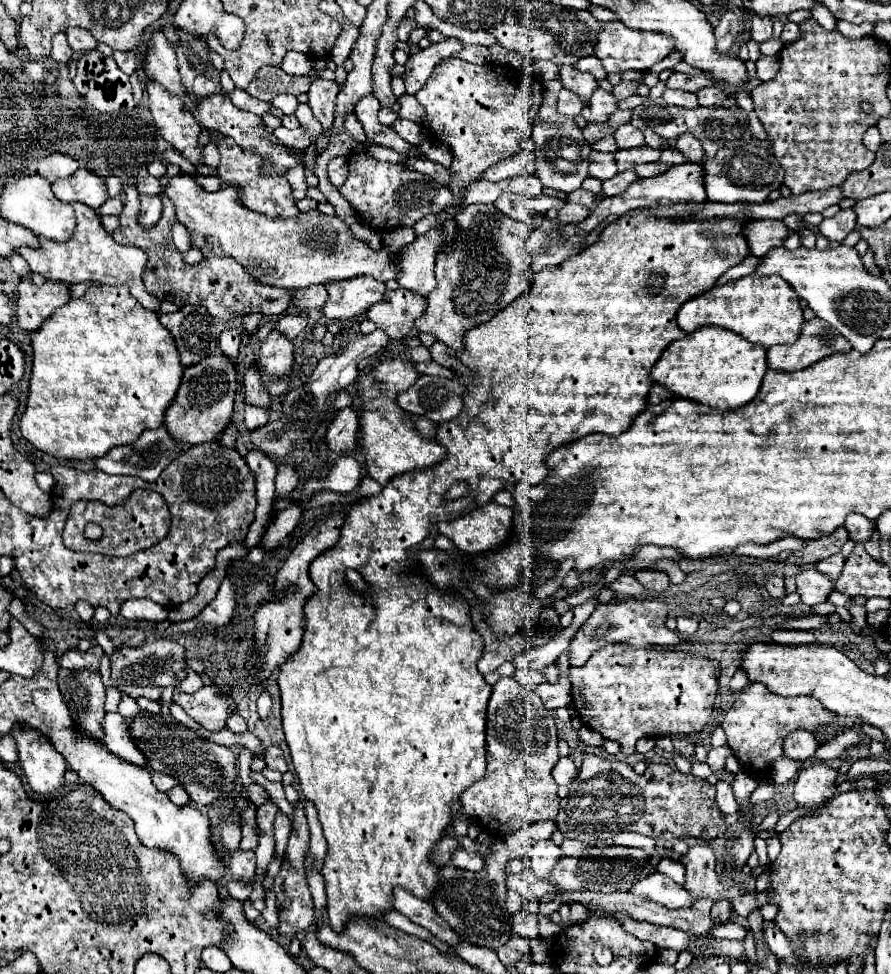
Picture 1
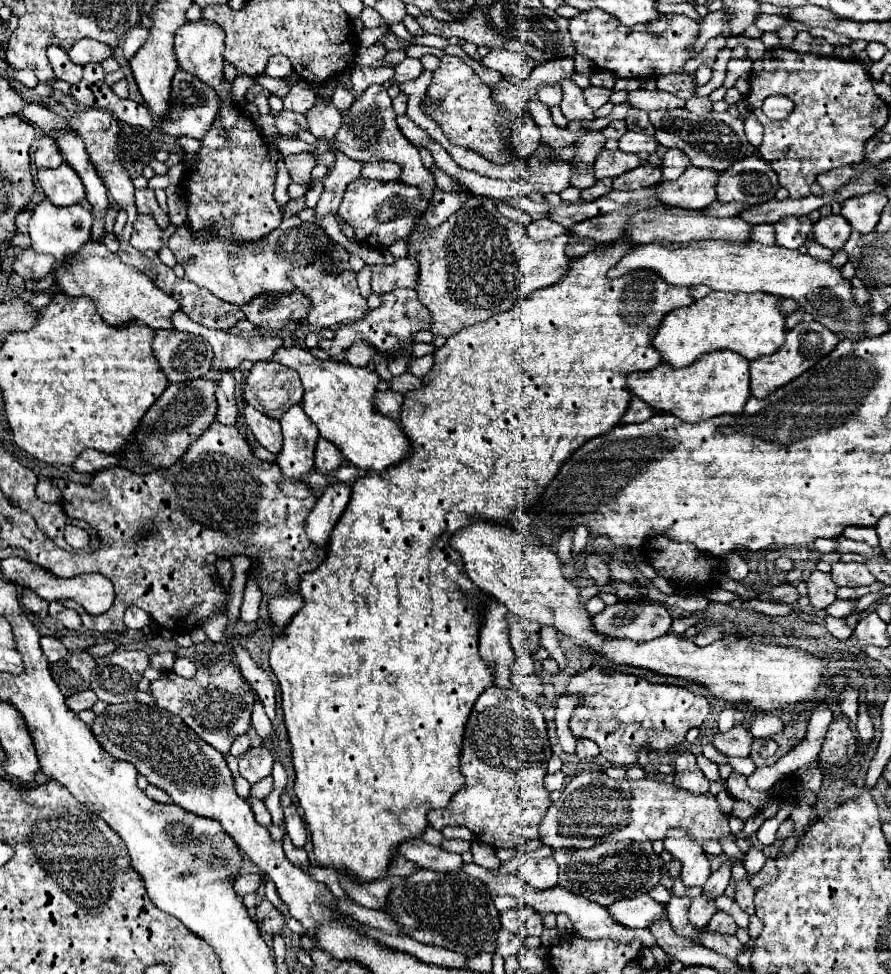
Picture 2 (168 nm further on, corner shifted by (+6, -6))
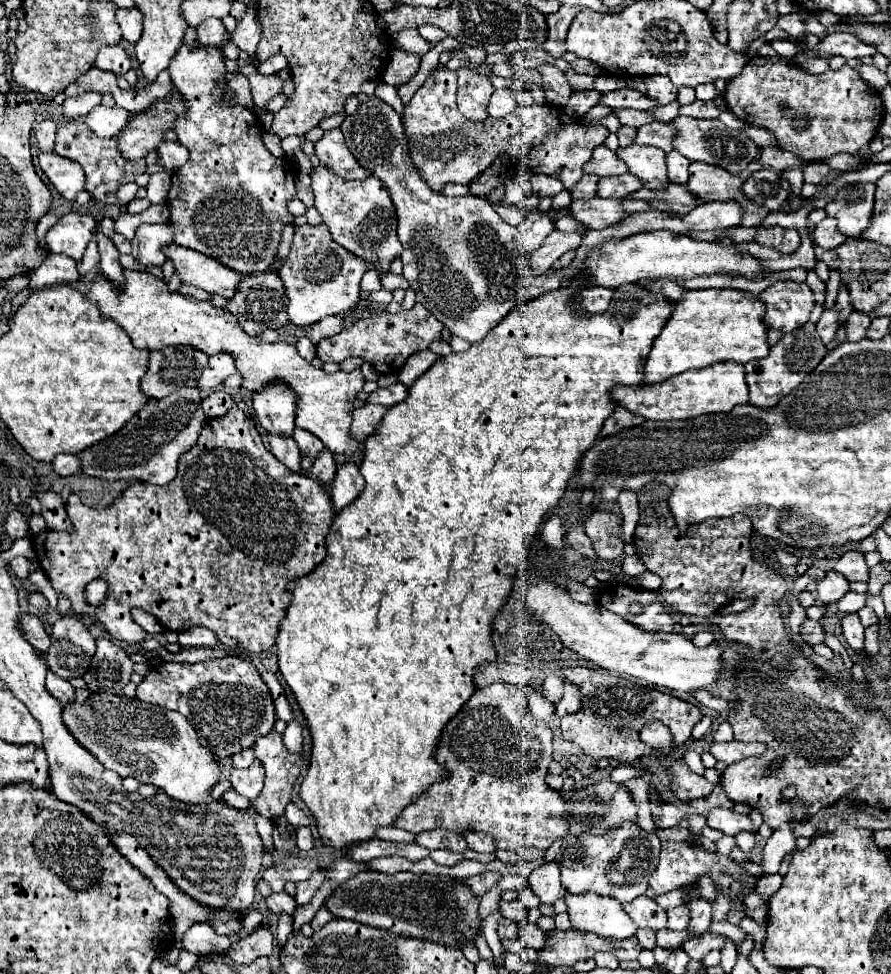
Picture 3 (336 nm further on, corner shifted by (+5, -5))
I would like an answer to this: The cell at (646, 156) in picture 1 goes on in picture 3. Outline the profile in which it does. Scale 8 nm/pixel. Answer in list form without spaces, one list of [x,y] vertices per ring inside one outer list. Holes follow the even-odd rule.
[[[605,145],[597,147],[593,151],[591,161],[583,167],[585,173],[593,173],[599,177],[611,177],[611,175],[623,175],[627,173],[625,161],[621,161],[613,151],[609,151]]]

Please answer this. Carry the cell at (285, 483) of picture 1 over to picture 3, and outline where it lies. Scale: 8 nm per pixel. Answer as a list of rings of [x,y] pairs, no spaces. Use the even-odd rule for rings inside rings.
[[[297,429],[293,431],[293,439],[297,441],[299,445],[299,451],[301,451],[301,469],[303,471],[309,471],[317,453],[325,447],[321,445],[321,441],[317,441],[317,437],[313,437],[311,433],[305,433],[305,429]]]

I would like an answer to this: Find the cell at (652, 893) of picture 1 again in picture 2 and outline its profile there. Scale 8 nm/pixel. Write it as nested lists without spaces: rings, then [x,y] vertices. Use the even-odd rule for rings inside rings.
[[[640,894],[632,900],[620,900],[608,906],[608,914],[614,922],[626,928],[648,928],[654,918],[664,916],[666,906],[654,902],[648,894]]]

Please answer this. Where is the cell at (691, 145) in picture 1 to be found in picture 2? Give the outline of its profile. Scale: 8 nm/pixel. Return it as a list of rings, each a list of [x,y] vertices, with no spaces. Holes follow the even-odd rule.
[[[676,148],[666,150],[662,160],[662,180],[676,180],[688,166],[688,156]]]

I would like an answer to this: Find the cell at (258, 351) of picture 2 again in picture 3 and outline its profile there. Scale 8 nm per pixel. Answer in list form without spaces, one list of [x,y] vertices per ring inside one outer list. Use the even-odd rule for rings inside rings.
[[[217,353],[217,355],[209,357],[209,363],[203,369],[197,387],[199,389],[217,389],[217,385],[221,385],[233,373],[237,373],[233,357],[229,357],[229,353]]]

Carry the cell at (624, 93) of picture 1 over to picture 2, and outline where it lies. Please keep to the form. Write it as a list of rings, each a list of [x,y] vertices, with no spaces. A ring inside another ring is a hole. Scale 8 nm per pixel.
[[[590,86],[590,88],[586,88],[584,90],[584,98],[586,98],[586,104],[590,106],[590,108],[600,108],[600,106],[604,106],[606,102],[608,102],[608,96],[612,94],[612,90],[608,90],[608,88],[596,88],[596,86]]]

